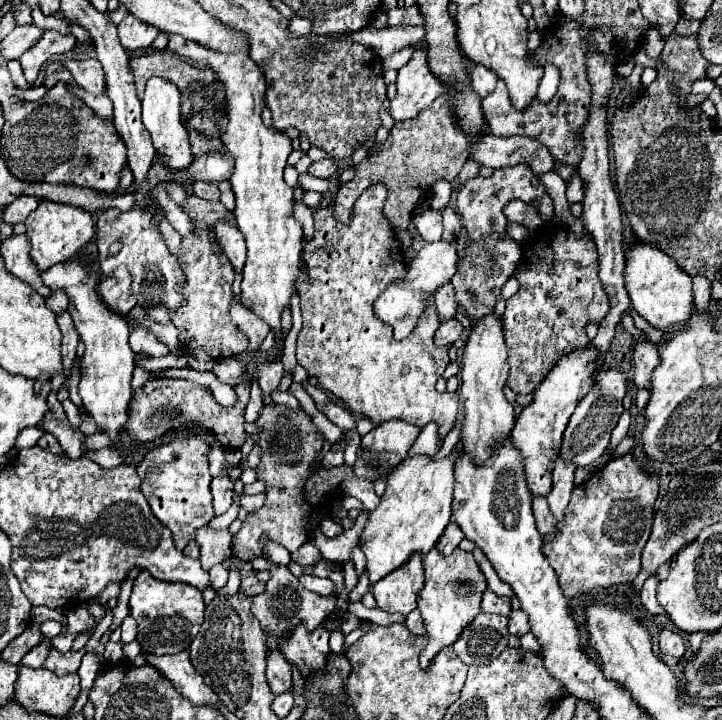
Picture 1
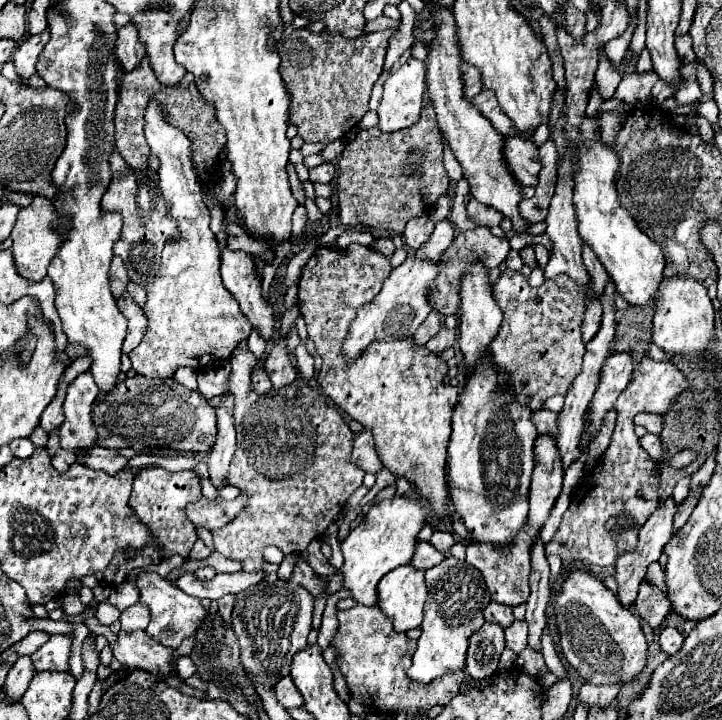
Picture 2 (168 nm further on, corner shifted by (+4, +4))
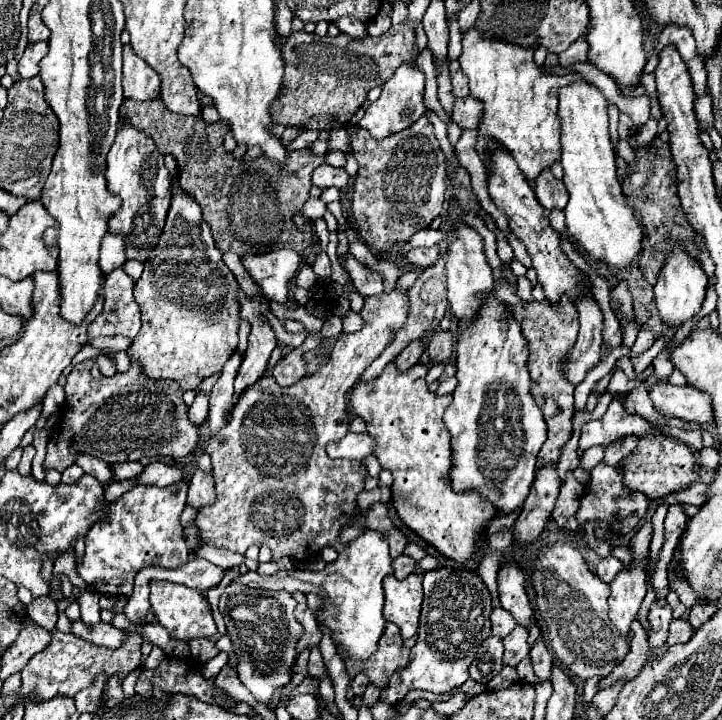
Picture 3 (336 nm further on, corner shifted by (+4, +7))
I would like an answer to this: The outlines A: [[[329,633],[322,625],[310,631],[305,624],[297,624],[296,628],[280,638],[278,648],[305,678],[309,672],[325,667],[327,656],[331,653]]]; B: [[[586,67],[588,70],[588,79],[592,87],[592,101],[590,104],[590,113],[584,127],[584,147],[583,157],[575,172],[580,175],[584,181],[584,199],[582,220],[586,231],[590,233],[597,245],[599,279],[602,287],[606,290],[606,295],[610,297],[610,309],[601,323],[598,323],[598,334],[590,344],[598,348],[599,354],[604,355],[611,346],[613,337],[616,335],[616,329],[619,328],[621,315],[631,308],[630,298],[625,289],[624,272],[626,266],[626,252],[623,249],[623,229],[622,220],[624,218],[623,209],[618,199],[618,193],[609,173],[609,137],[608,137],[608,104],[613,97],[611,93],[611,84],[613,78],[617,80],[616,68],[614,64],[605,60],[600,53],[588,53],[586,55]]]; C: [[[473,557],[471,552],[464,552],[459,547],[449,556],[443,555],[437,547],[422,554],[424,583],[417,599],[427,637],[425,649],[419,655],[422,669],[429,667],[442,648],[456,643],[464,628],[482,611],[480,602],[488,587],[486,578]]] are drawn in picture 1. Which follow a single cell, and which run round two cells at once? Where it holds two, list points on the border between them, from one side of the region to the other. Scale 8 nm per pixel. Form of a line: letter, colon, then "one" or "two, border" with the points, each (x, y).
A: one
B: one
C: one

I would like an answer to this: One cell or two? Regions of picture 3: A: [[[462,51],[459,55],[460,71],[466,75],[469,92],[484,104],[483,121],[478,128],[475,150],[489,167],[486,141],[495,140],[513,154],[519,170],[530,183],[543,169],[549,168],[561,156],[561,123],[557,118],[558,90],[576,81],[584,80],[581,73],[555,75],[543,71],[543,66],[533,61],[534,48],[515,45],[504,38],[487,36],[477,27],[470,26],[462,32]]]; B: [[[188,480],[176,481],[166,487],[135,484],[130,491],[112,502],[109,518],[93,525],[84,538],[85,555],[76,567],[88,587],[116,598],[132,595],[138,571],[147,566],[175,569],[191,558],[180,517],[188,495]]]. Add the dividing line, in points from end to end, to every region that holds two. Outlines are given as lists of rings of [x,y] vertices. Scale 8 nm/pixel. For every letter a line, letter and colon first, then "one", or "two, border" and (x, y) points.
A: one
B: one

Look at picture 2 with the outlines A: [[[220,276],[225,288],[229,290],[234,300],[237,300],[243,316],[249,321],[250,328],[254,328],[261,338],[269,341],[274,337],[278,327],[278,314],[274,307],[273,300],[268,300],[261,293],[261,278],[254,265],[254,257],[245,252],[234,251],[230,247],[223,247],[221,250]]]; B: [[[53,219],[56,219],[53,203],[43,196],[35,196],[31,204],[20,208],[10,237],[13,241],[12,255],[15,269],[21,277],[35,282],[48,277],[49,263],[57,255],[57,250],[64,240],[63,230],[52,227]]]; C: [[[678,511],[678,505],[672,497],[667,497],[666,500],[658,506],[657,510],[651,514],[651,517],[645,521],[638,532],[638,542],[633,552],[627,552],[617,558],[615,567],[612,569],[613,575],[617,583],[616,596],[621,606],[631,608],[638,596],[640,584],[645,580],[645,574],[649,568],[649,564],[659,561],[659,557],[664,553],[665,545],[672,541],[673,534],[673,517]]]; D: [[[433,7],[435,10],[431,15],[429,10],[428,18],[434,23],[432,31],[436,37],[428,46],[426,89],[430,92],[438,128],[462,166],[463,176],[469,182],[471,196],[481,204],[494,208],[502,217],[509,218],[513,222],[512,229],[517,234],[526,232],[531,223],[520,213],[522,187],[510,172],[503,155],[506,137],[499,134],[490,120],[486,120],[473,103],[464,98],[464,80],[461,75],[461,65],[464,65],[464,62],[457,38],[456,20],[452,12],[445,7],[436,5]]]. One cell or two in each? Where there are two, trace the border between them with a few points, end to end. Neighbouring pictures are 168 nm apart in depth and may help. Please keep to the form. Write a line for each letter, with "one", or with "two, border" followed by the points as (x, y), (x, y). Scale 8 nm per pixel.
A: one
B: one
C: one
D: one

